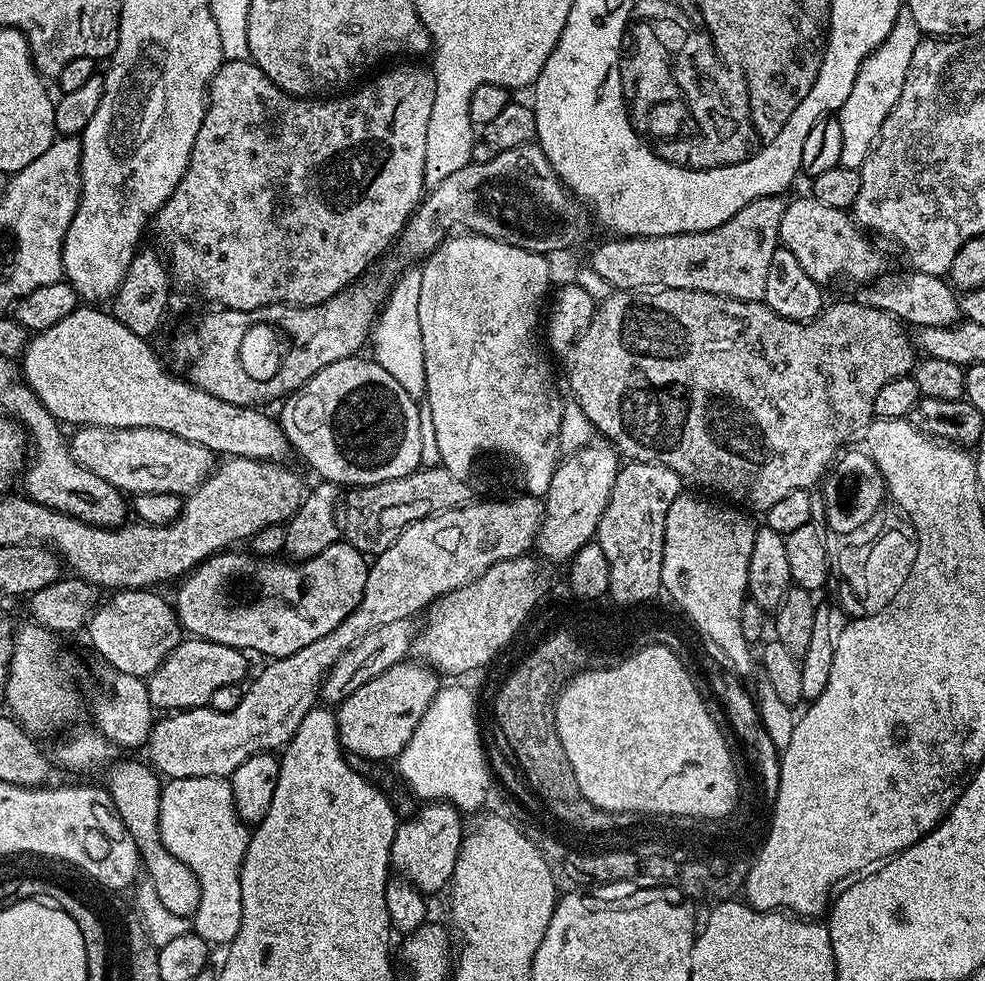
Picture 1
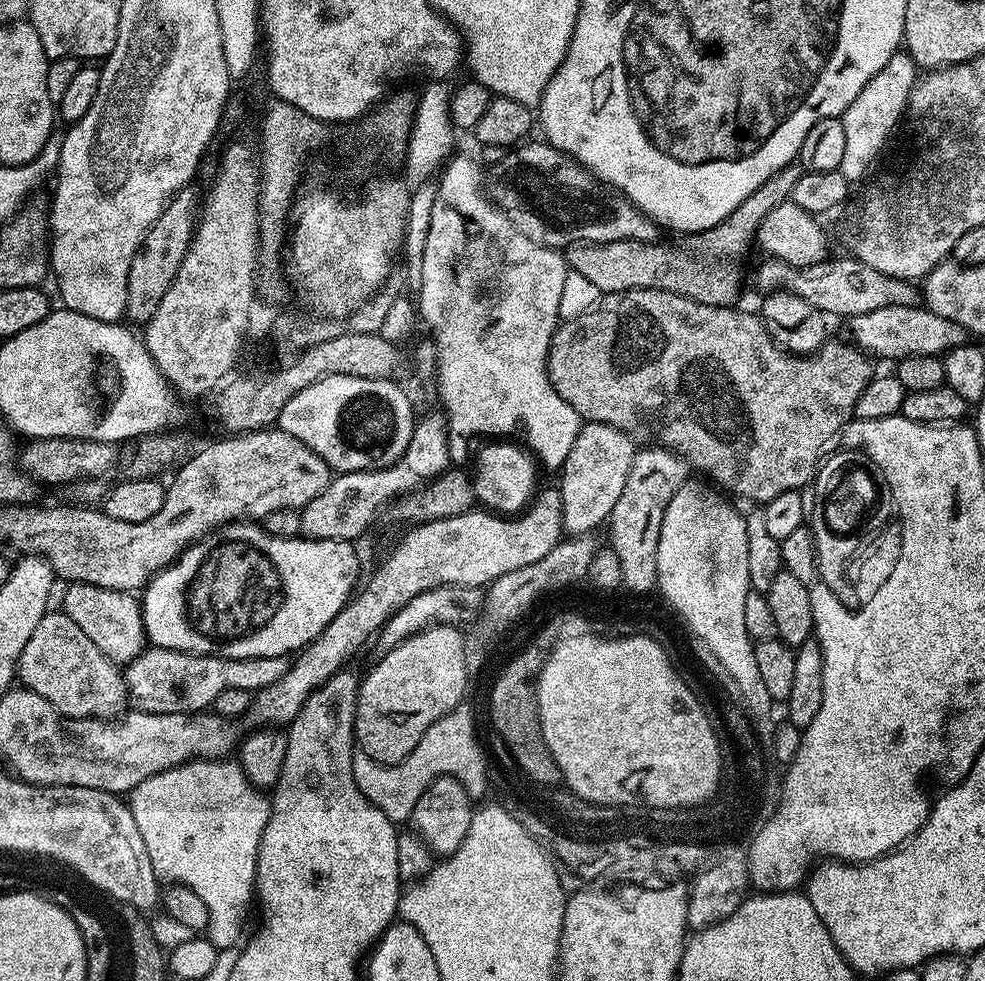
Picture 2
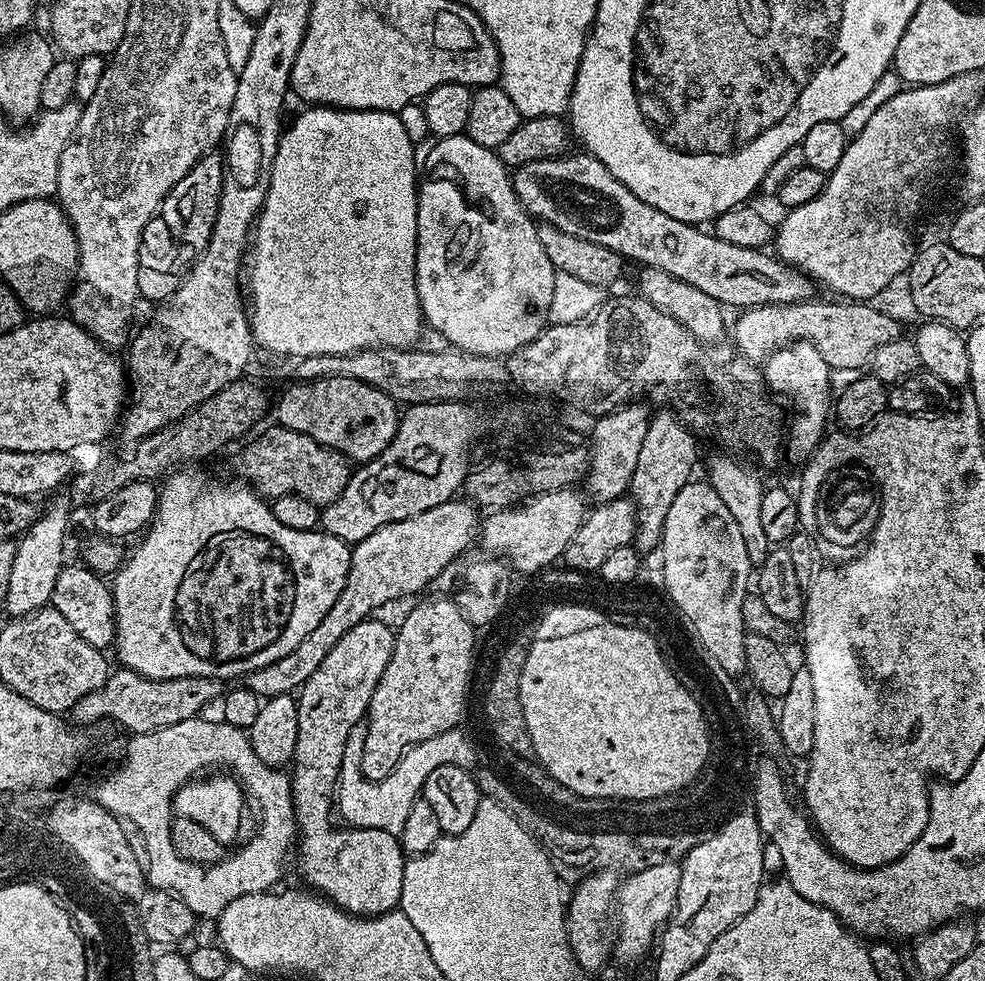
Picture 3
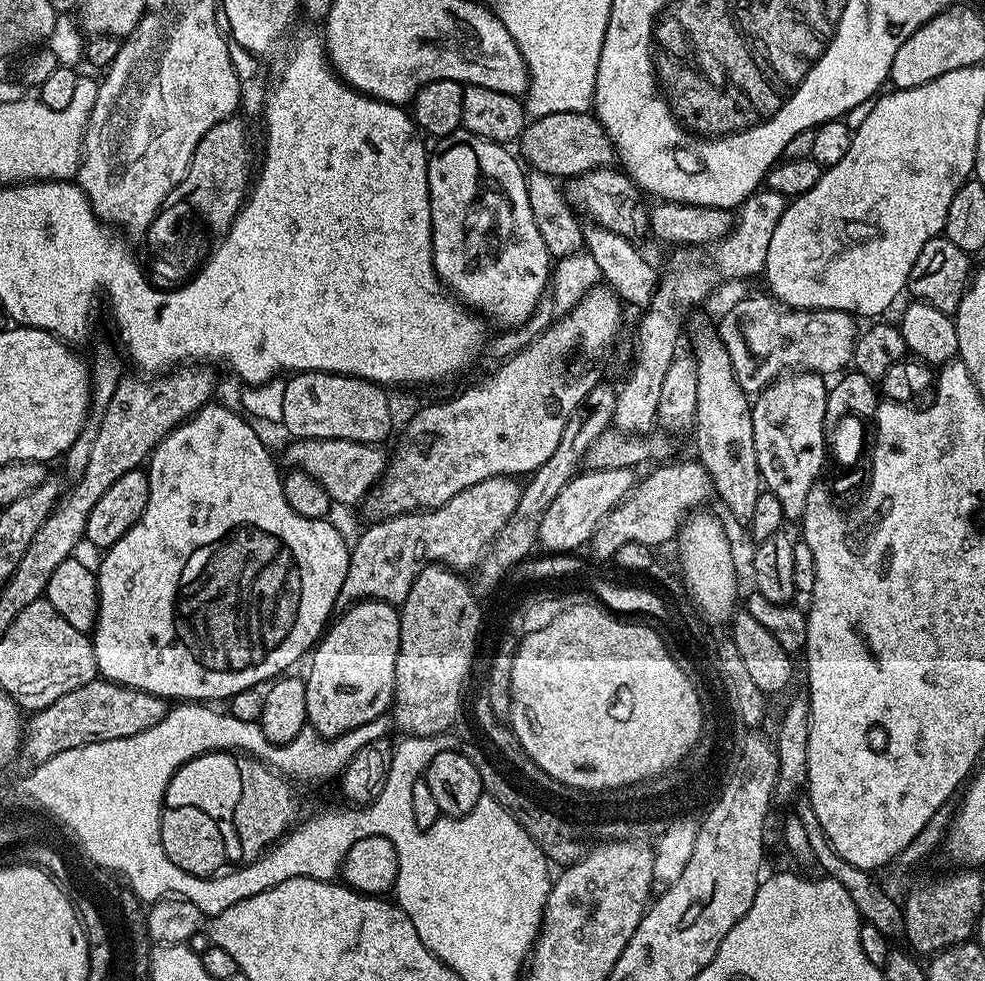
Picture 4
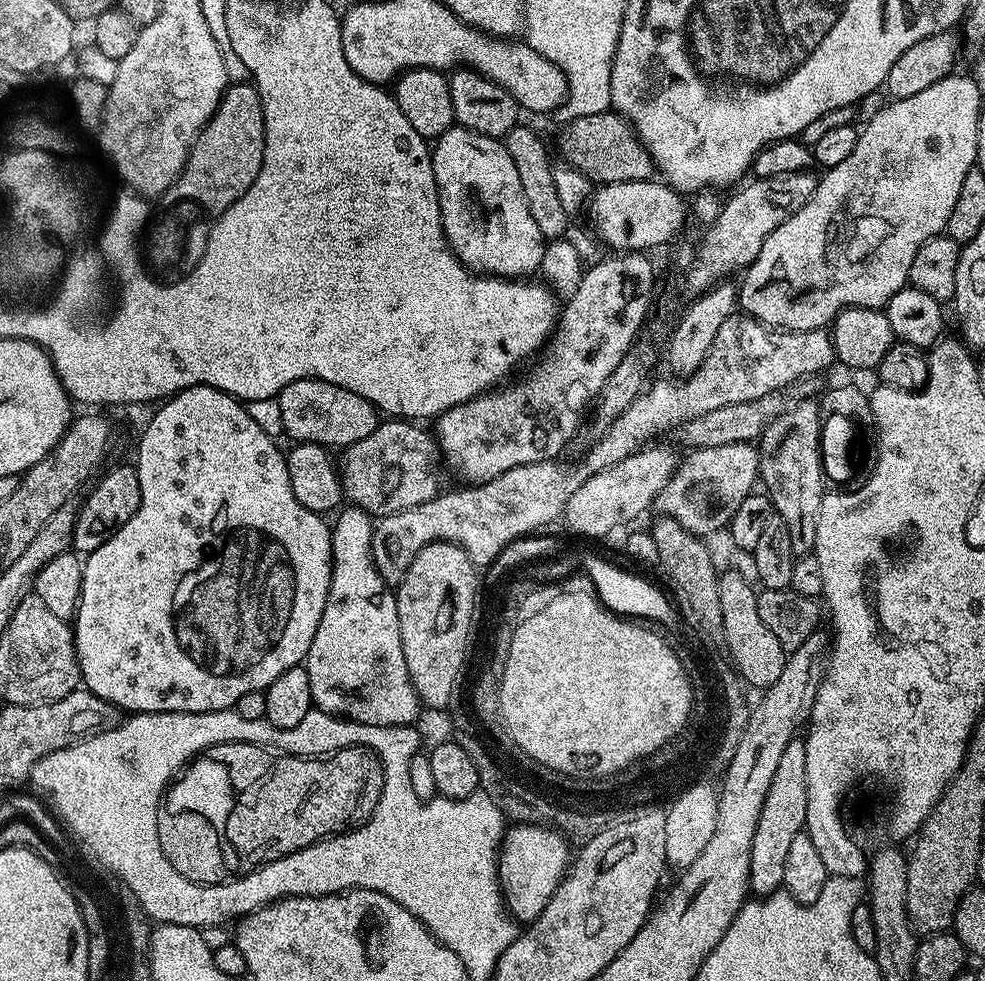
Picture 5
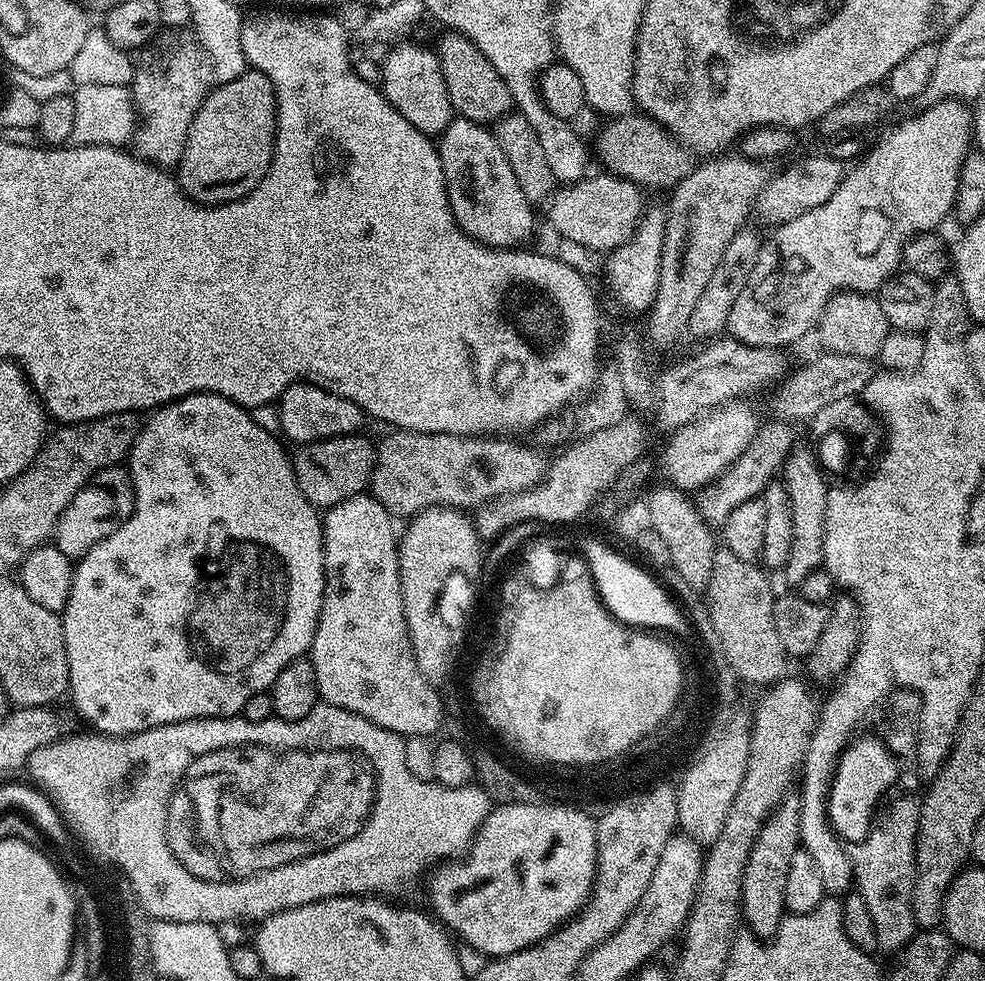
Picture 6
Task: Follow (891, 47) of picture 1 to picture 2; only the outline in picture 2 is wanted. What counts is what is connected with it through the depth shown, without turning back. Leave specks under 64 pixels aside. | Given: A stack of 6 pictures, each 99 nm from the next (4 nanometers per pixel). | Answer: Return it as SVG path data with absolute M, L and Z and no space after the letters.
M907 51L896 52L862 86L862 94L850 102L850 106L844 111L842 117L842 127L846 133L846 147L842 153L842 162L839 166L839 172L850 182L860 180L868 172L868 167L880 156L880 151L884 148L884 143L888 140L888 135L896 128L896 123L902 120L902 117L908 111L908 99L912 93L912 87L918 79L918 69L916 63L912 61Z

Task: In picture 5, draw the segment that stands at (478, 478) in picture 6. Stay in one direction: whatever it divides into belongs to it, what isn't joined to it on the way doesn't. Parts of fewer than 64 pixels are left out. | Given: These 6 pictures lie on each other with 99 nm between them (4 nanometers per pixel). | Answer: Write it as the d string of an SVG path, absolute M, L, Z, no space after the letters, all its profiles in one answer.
M388 418L377 423L373 432L366 434L366 438L343 449L344 461L340 460L338 464L343 499L349 505L362 509L373 518L383 518L398 514L402 510L410 510L414 506L422 506L422 502L430 502L436 496L441 495L442 457L440 447L436 445L435 435L429 429L427 432L424 428L427 427L403 418Z

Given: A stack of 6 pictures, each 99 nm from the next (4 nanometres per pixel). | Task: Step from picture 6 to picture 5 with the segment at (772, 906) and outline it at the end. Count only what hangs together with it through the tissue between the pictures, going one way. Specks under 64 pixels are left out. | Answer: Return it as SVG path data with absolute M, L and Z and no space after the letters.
M803 739L792 740L782 750L782 758L774 770L770 790L766 790L766 802L762 802L762 814L758 814L758 826L754 826L754 846L750 846L751 895L763 898L781 891L786 874L786 857L790 845L798 834L805 831L806 822L806 746Z

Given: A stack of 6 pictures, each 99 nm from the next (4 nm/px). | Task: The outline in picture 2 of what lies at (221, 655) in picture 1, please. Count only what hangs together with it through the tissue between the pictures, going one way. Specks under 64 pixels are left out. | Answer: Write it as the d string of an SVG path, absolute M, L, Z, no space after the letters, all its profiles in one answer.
M149 647L123 669L124 685L128 687L128 704L146 714L200 714L211 709L214 698L222 690L246 690L253 694L270 686L286 674L288 656L274 658L222 658L195 656L169 648Z

